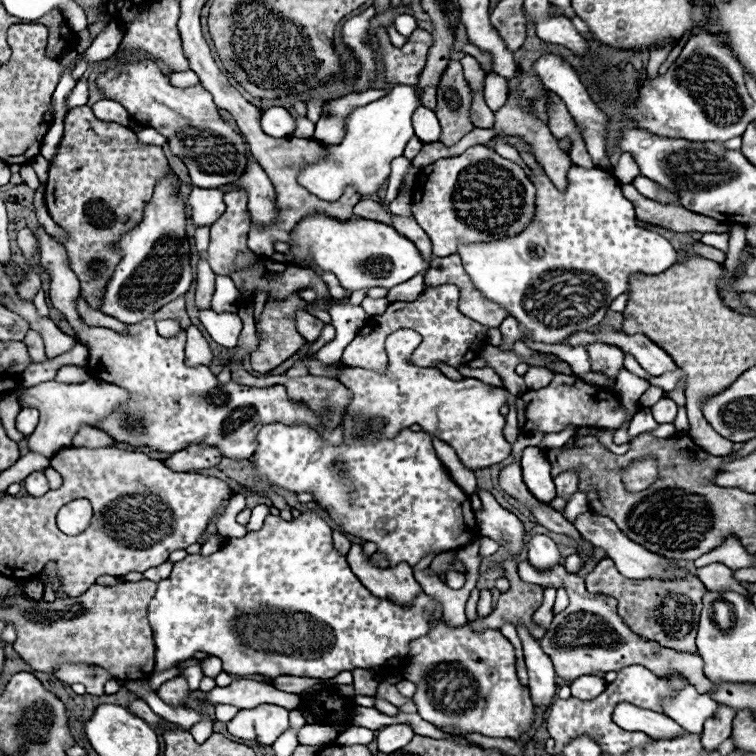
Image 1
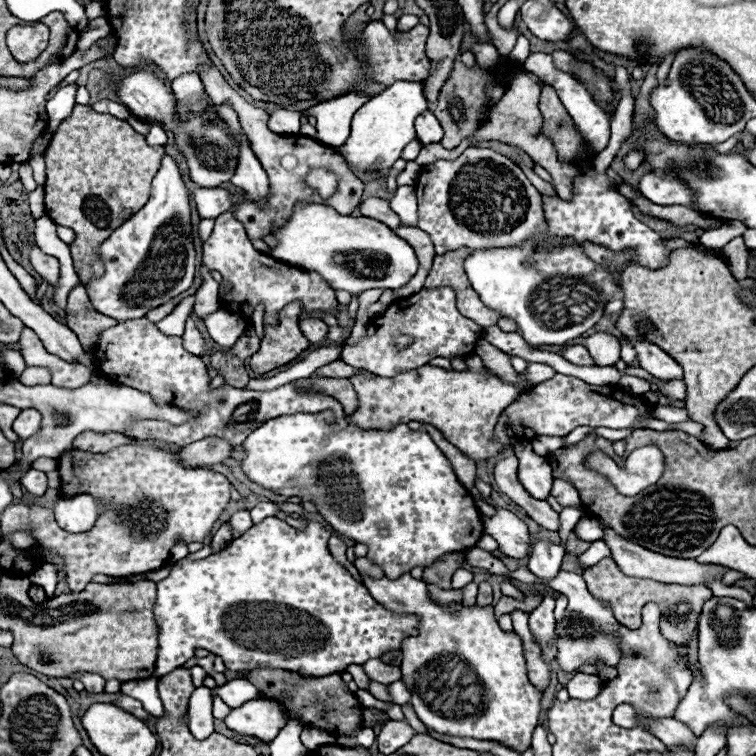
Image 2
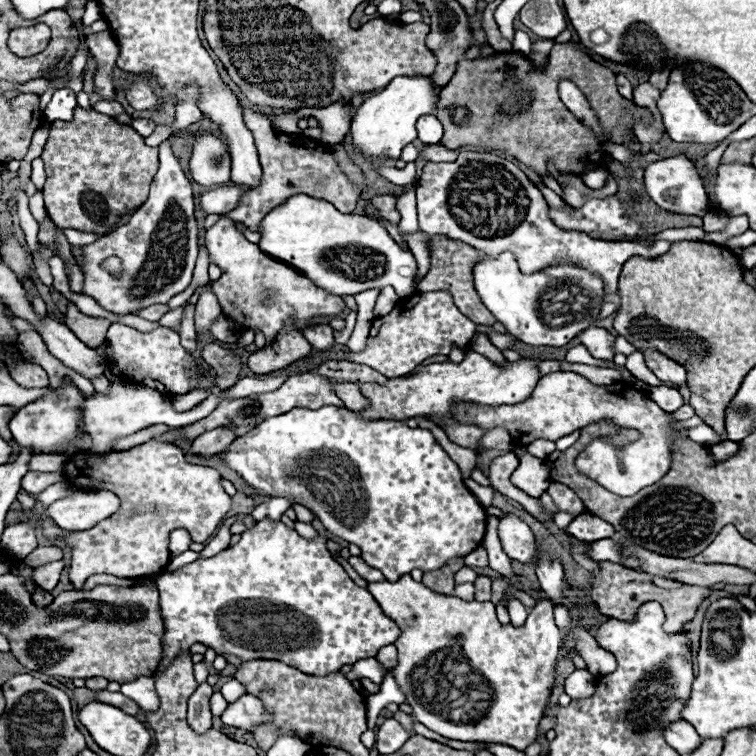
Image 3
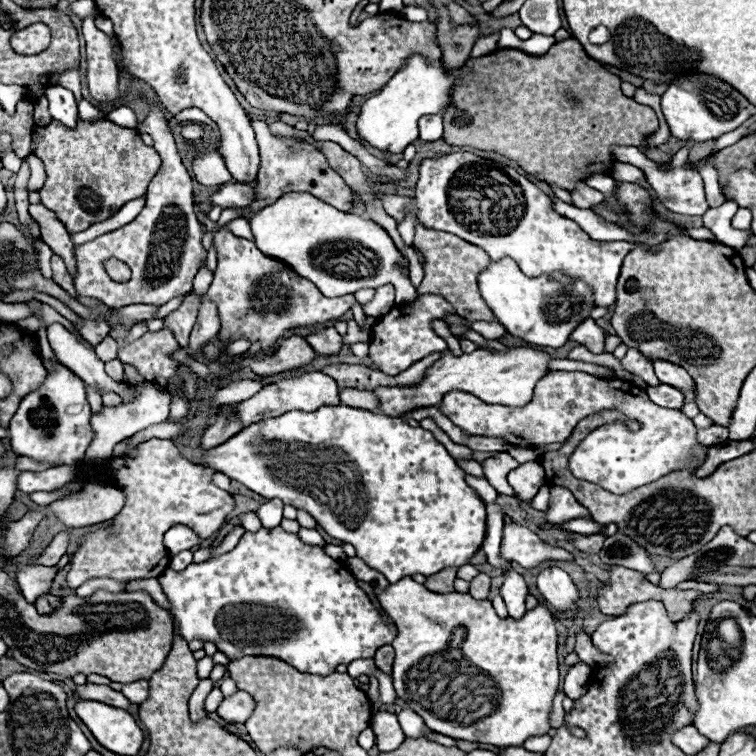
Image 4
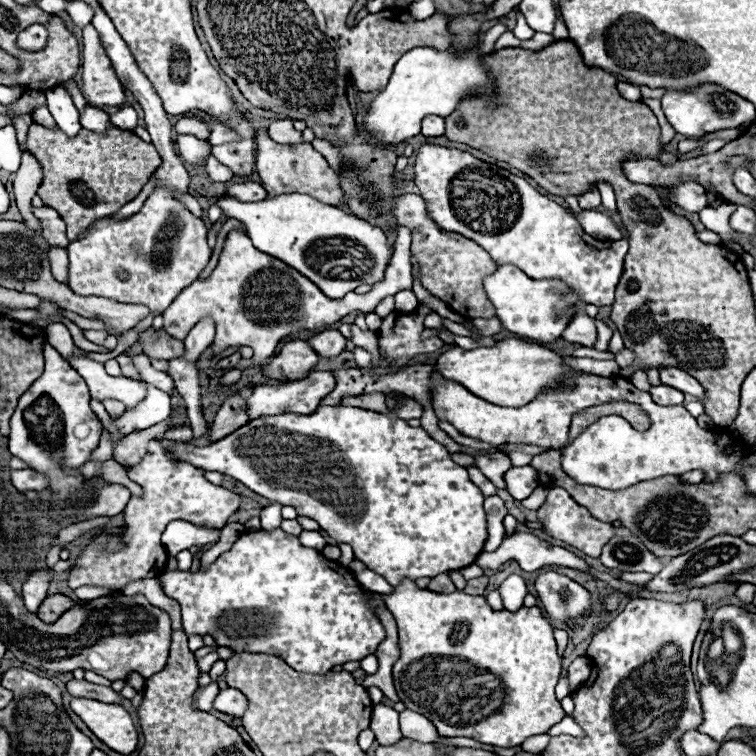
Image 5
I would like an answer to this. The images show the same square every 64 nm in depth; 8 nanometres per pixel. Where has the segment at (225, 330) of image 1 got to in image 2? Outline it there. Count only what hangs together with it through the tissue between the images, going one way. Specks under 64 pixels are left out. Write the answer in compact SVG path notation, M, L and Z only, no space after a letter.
M220 310L216 316L206 316L204 320L210 336L220 346L234 346L234 342L244 334L246 322L228 310Z

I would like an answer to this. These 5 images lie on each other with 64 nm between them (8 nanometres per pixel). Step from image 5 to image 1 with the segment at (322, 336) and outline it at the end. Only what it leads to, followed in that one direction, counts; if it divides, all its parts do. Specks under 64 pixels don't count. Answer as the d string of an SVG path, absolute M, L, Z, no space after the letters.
M302 310L302 312L296 312L296 328L308 342L314 342L322 334L324 322Z

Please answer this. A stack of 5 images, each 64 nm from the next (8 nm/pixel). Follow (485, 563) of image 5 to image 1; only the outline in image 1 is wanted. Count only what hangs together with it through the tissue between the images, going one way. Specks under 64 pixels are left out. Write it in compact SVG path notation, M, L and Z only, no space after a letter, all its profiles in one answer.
M488 490L478 492L482 500L482 510L476 512L476 520L480 526L480 536L488 536L496 540L502 548L512 556L520 556L524 548L524 524L506 508L502 508Z

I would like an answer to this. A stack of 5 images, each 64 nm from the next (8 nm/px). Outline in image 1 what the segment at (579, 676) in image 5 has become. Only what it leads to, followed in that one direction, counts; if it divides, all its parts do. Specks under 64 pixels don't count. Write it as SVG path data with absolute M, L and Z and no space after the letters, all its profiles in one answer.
M580 676L576 678L572 684L570 684L570 690L572 690L572 696L574 698L580 698L580 700L592 700L596 698L598 694L604 692L604 686L606 686L606 680L604 678L598 678L598 676Z

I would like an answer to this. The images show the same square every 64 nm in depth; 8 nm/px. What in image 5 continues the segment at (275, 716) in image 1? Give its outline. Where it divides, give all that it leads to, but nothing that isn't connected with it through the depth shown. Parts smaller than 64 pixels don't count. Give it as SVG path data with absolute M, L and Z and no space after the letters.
M224 688L214 698L214 708L232 716L242 716L246 708L246 698L242 698L242 694L234 688Z

